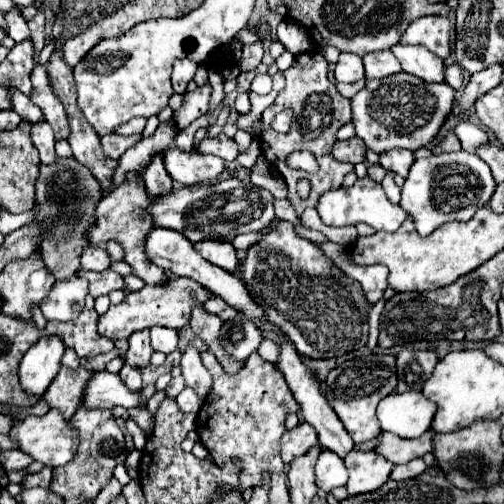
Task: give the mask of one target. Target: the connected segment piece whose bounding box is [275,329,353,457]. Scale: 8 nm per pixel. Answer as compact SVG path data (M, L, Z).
M277 329L277 347L279 347L279 359L275 363L275 367L283 373L289 389L293 391L295 395L295 401L301 405L301 415L303 415L303 421L307 421L311 427L315 427L317 431L317 437L319 437L319 443L329 449L329 451L335 451L337 455L345 457L351 449L353 449L353 441L349 439L349 433L345 431L345 427L341 427L341 421L337 419L335 411L329 407L325 395L321 393L321 383L315 379L315 375L311 373L311 369L307 369L301 361L301 357L297 355L297 349L293 347L293 343L287 339L287 335L283 335L283 331Z

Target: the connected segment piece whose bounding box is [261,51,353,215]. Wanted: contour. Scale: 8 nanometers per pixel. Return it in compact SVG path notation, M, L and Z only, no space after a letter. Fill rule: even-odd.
M307 51L307 53L297 55L293 65L285 71L285 81L287 81L285 89L279 93L275 103L263 111L263 117L261 117L261 121L263 121L263 131L261 131L261 151L263 151L263 157L285 179L285 183L289 187L287 201L293 205L297 215L301 215L307 207L317 207L321 195L331 191L331 189L339 189L341 183L343 183L343 177L353 171L349 163L337 163L333 159L333 155L331 155L331 147L337 141L337 129L351 121L351 101L345 99L335 89L335 85L327 79L327 65L329 63L317 51ZM285 109L293 109L293 125L291 125L289 133L277 133L271 127L271 121L273 121L273 117L277 113L285 111ZM295 149L307 149L307 151L311 151L315 155L315 159L319 163L319 171L315 175L307 175L307 173L299 173L299 171L287 169L285 157L291 151L295 151ZM301 177L311 181L311 195L309 195L307 201L301 201L297 191L295 191L295 183Z

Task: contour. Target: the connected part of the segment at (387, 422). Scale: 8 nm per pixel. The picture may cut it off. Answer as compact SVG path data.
M419 391L391 393L377 405L377 419L383 431L405 439L421 437L433 421L435 407Z

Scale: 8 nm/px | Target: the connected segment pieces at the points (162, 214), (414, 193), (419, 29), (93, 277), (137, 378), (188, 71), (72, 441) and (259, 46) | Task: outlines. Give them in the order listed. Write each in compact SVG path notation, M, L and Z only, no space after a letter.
M237 177L219 181L211 187L183 187L171 191L169 195L151 197L147 205L147 215L155 227L165 227L179 231L191 243L215 239L215 241L233 241L239 233L251 233L267 227L273 213L273 195L255 185L243 185Z
M465 151L441 153L427 159L417 159L413 163L401 191L401 207L409 217L413 217L417 233L425 237L453 219L469 221L479 207L489 203L493 191L493 175L489 171L489 165L481 157L469 155Z
M427 15L415 19L407 31L401 35L401 45L423 45L431 53L447 59L451 53L449 47L449 35L451 35L451 23L447 17L441 15Z
M105 269L101 273L93 273L93 271L77 271L77 277L85 277L89 281L89 293L93 297L99 295L107 295L115 289L123 289L123 277L119 273L113 273L111 269Z
M127 363L123 365L123 369L119 371L119 377L123 379L123 383L127 385L129 391L139 391L141 389L141 373L137 367L127 367Z
M185 57L183 59L175 59L175 63L173 63L173 75L171 75L175 93L185 93L185 87L193 79L195 69L197 69L195 61L185 59Z
M49 409L49 413L45 413L43 417L29 415L23 421L13 421L9 437L19 445L23 453L33 457L33 461L39 461L51 469L69 463L77 453L77 431L73 431L73 427L69 427L65 419L61 419L61 413L53 409Z
M259 39L257 43L243 45L243 59L241 59L239 69L241 69L241 71L255 69L255 67L261 63L261 57L263 57L263 41L261 41L261 39Z

